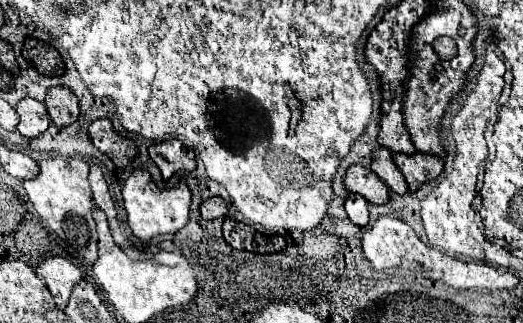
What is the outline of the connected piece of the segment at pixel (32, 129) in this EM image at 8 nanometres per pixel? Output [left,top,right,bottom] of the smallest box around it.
[16,98,48,138]

